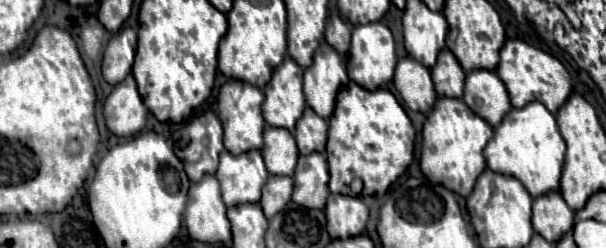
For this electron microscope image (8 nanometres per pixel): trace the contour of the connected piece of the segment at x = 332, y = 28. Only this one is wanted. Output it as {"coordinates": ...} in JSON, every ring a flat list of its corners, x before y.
{"coordinates":[[330,17,328,25,326,25,326,43,330,43,340,55,348,55,350,49,350,35,352,35,352,27,348,23,344,23,340,17]]}

